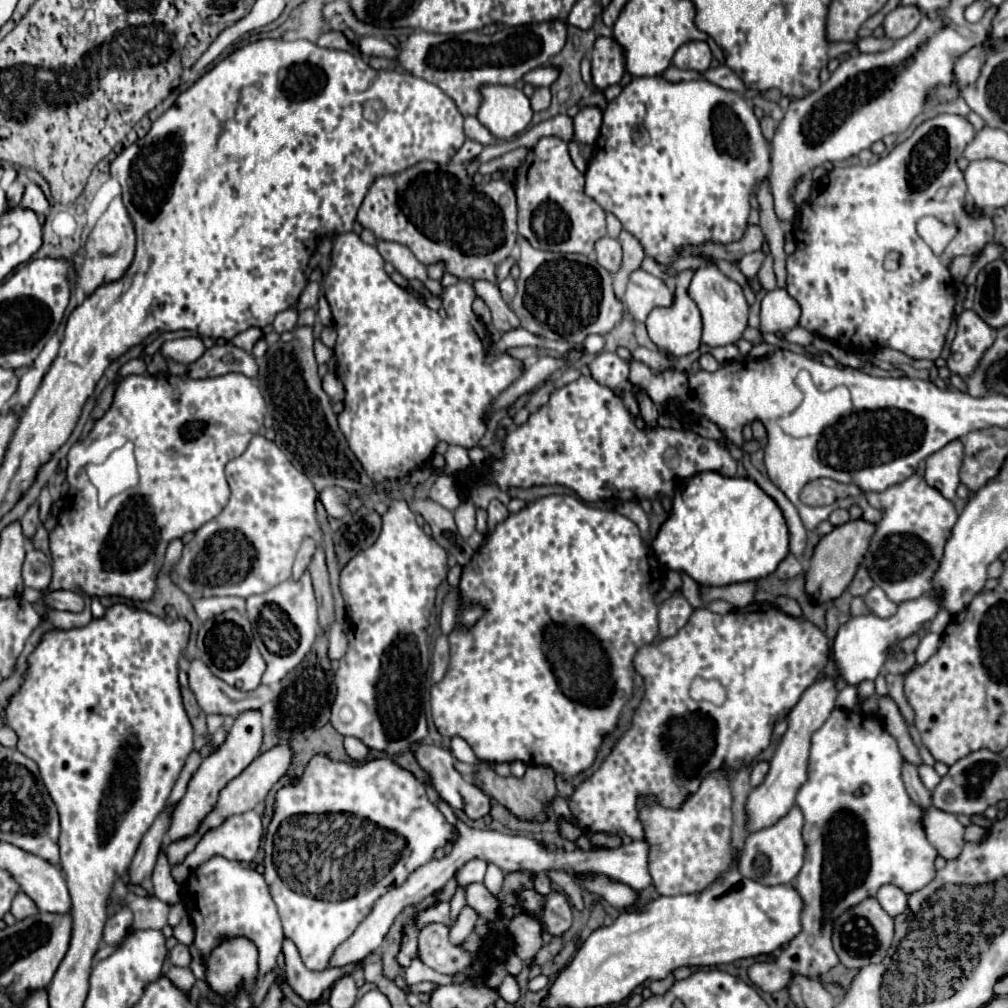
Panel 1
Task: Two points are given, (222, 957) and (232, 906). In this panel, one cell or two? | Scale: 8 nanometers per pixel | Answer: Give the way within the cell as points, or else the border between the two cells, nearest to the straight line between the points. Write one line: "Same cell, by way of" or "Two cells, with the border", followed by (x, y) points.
Two cells, with the border (204, 962), (212, 955), (215, 947), (225, 943), (225, 941), (229, 941), (229, 939), (245, 937), (253, 945)

